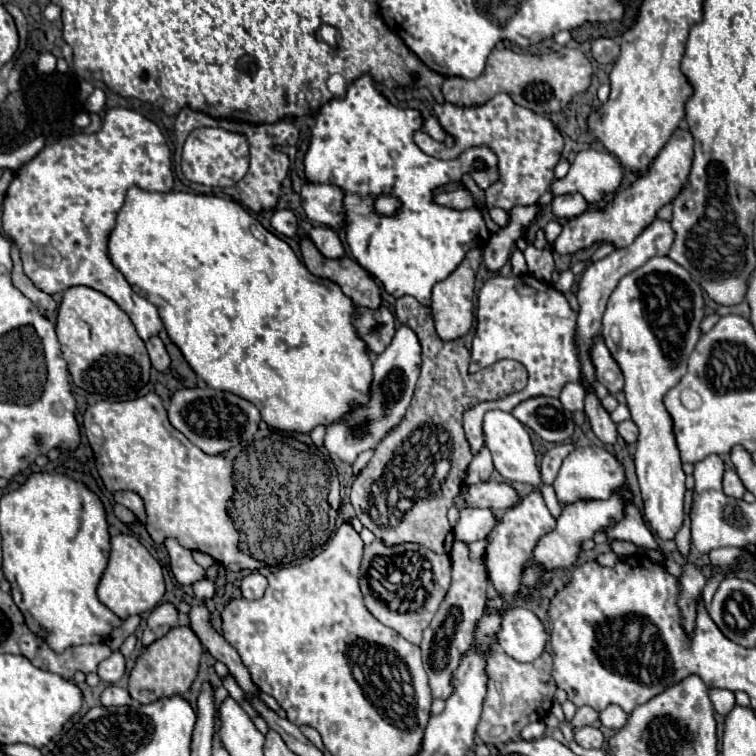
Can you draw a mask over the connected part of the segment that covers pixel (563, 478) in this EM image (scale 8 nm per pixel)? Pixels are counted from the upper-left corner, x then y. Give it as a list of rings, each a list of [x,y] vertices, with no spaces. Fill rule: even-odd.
[[[585,446],[585,448],[575,448],[561,464],[561,470],[553,482],[553,488],[557,492],[557,500],[561,502],[561,506],[571,504],[573,500],[605,500],[609,498],[615,490],[621,490],[625,486],[625,470],[623,466],[617,462],[617,458],[613,454],[609,454],[603,448],[597,446]]]

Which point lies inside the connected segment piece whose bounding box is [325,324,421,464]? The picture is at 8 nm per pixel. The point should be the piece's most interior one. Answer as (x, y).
(395, 372)

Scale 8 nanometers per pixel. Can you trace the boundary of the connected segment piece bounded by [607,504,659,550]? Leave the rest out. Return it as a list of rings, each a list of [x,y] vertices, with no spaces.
[[[627,504],[625,518],[619,524],[607,528],[607,536],[613,538],[613,540],[633,542],[635,546],[645,548],[645,550],[659,550],[659,544],[657,544],[655,536],[645,526],[645,522],[641,518],[641,512],[637,510],[635,504]]]

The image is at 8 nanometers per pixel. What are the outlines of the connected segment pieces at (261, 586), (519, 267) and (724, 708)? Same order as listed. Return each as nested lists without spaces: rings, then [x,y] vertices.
[[[251,572],[241,580],[241,594],[247,600],[257,600],[265,594],[267,590],[267,578],[261,576],[259,572]]]
[[[516,248],[510,257],[510,264],[513,266],[513,274],[515,276],[521,276],[521,274],[527,274],[527,264],[525,264],[525,258],[523,258],[523,252]]]
[[[711,690],[709,696],[711,696],[711,702],[713,702],[715,710],[717,710],[719,714],[723,714],[723,716],[725,716],[725,712],[729,712],[729,708],[733,708],[733,704],[735,704],[735,694],[733,694],[731,690]]]

